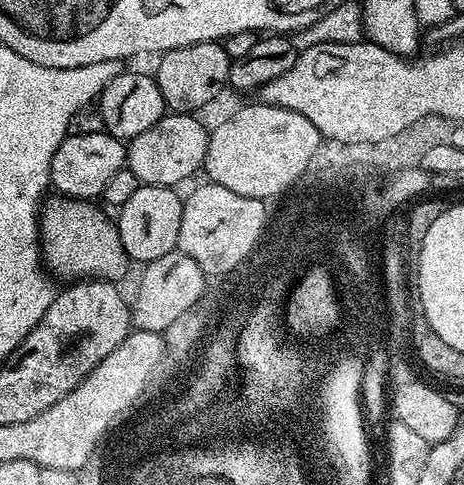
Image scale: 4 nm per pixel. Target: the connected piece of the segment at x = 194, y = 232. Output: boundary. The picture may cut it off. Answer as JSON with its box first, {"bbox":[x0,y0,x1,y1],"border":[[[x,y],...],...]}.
{"bbox":[178,184,265,274],"border":[[[211,184],[184,200],[182,228],[178,228],[178,249],[190,256],[204,274],[226,270],[247,254],[252,243],[262,236],[265,224],[258,198],[238,196],[238,192],[230,192],[230,188]]]}

